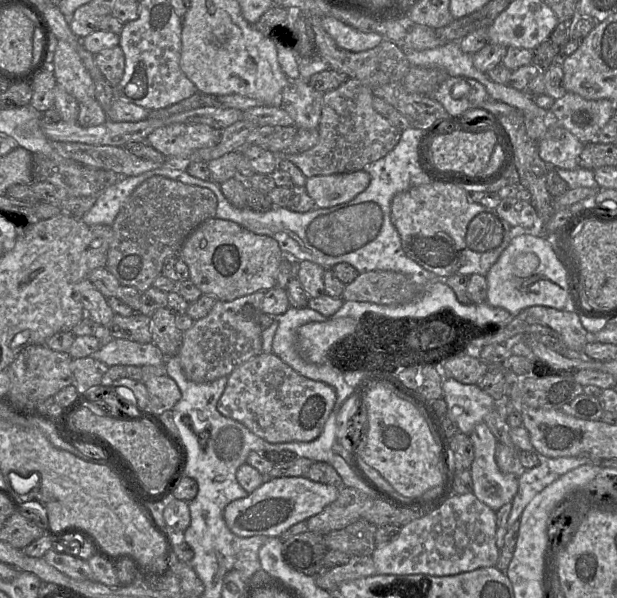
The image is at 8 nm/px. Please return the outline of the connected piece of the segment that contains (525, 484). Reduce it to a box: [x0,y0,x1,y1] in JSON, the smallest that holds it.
[507,457,592,529]

